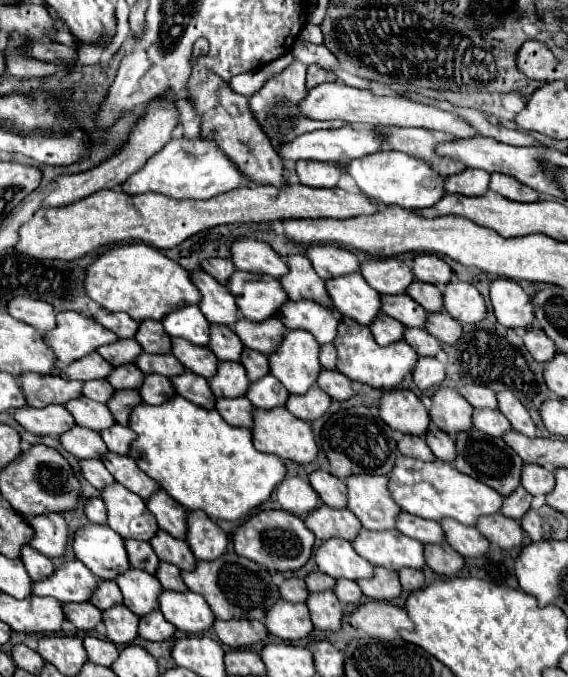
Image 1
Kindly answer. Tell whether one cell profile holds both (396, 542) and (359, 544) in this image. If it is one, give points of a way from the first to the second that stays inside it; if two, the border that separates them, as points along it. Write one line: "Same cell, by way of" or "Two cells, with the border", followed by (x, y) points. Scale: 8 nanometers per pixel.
Same cell, by way of (377, 555)

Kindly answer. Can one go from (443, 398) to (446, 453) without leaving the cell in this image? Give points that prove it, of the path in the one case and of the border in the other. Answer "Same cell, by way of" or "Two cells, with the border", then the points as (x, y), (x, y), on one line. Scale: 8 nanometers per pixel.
Two cells, with the border (431, 423), (435, 423), (442, 431), (445, 431), (448, 435), (450, 435), (450, 437), (453, 437), (455, 439)

